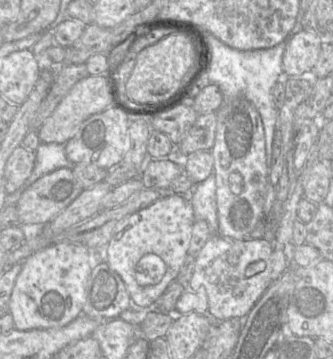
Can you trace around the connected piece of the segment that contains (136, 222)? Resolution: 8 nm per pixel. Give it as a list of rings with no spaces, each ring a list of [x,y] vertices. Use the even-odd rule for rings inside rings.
[[[189,195],[163,197],[117,223],[107,245],[107,264],[123,280],[132,305],[155,309],[154,303],[174,280],[188,255],[195,223]]]

